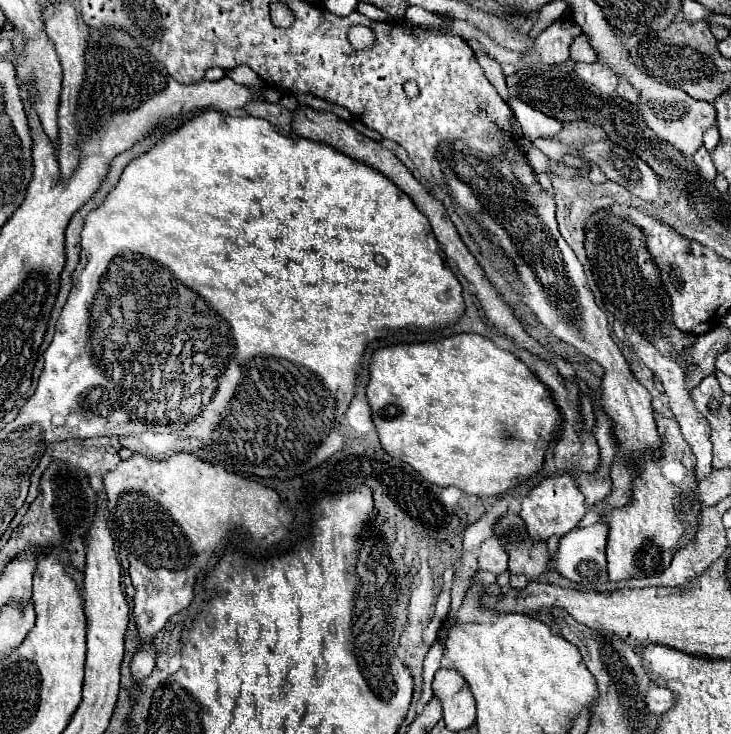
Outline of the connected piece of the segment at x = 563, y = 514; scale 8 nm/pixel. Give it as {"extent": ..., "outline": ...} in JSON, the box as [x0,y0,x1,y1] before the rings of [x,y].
{"extent":[521,474,587,542],"outline":[[[557,474],[551,478],[545,478],[543,482],[539,482],[521,502],[521,518],[525,522],[527,534],[535,540],[535,542],[545,542],[549,536],[565,536],[567,532],[571,532],[581,518],[585,516],[587,506],[585,506],[585,496],[581,494],[581,490],[577,488],[575,478],[571,478],[569,474]]]}

